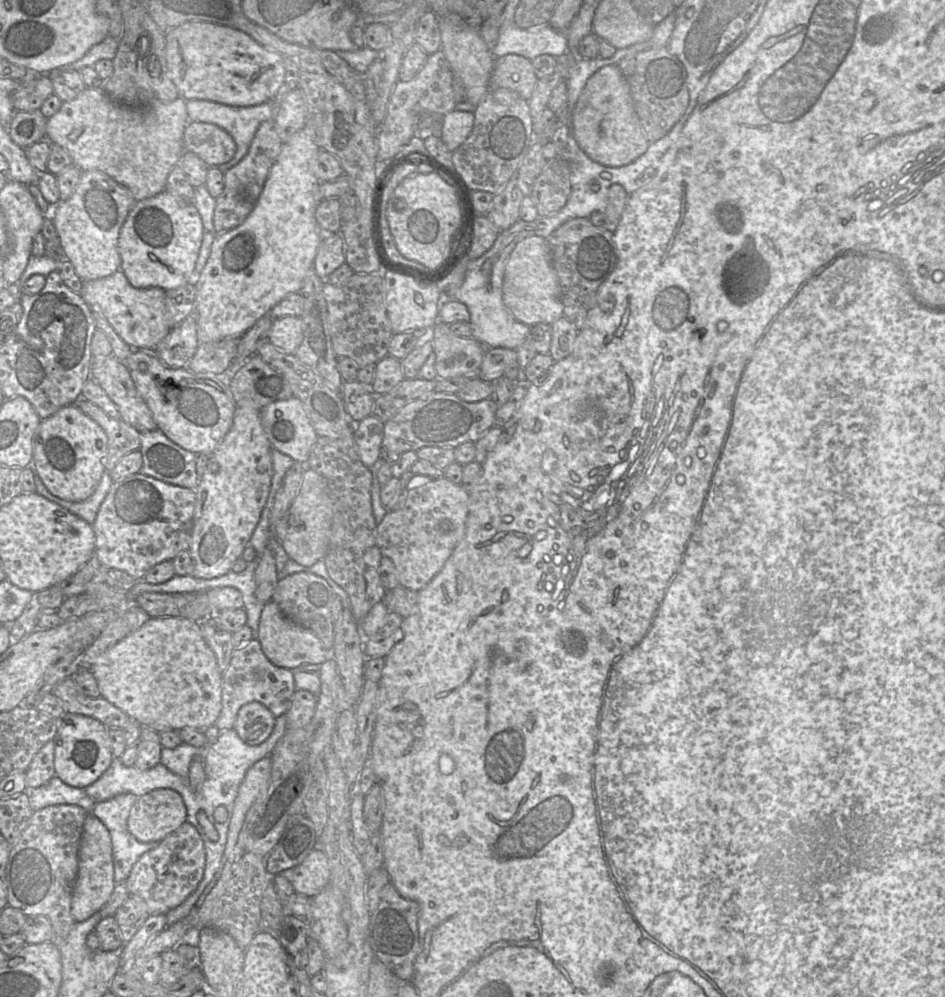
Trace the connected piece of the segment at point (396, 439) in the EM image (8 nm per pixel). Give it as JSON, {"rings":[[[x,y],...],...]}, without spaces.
{"rings":[[[433,391],[424,394],[399,409],[384,423],[380,459],[394,463],[406,451],[417,451],[423,447],[455,448],[469,441],[475,443],[495,425],[497,409],[498,403],[493,397],[466,402],[452,393]]]}

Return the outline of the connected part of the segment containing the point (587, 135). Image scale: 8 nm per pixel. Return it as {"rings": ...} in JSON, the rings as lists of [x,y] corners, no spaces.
{"rings":[[[617,65],[602,67],[587,80],[569,112],[569,126],[579,147],[604,166],[625,166],[646,152],[650,144],[643,133],[628,82]]]}

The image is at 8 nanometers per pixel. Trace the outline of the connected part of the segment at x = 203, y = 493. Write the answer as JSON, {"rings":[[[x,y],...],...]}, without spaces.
{"rings":[[[236,407],[233,424],[211,453],[195,489],[193,528],[188,550],[193,559],[191,576],[201,579],[223,576],[242,557],[269,495],[273,475],[272,448],[261,424],[260,410]]]}

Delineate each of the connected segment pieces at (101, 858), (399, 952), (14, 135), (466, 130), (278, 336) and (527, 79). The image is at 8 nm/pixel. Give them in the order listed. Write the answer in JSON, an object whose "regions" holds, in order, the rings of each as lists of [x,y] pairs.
{"regions":[[[[88,814],[83,826],[79,871],[71,903],[71,915],[75,922],[83,922],[91,918],[110,899],[116,886],[112,853],[112,841],[108,828],[93,814]]],[[[389,882],[380,891],[380,902],[371,912],[369,925],[369,943],[375,958],[382,962],[399,981],[411,981],[414,963],[421,952],[418,932],[420,906],[417,902],[400,895],[395,886]]],[[[39,111],[16,112],[8,129],[11,140],[27,148],[46,139],[47,118]]],[[[453,110],[442,117],[442,141],[449,151],[457,149],[470,135],[474,113]]],[[[297,316],[274,318],[268,341],[286,354],[293,354],[303,340],[303,322]]],[[[507,54],[495,58],[489,88],[490,91],[513,90],[529,102],[537,81],[531,60],[517,54]]]]}

